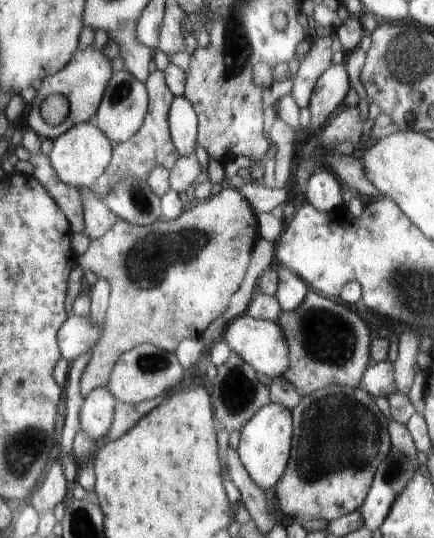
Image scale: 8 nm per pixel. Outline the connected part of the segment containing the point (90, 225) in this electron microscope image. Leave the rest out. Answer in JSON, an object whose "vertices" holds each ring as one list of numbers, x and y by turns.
{"vertices":[[93,188,79,190,84,196,86,206,84,233,90,236,93,241,99,240,117,224,119,216,96,195]]}

